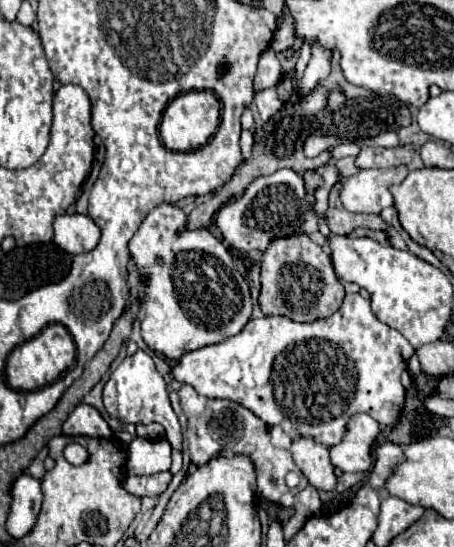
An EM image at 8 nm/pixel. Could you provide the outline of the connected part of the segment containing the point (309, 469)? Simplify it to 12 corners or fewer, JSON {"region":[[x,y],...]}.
{"region":[[307,437],[291,443],[295,465],[315,489],[337,477],[325,445]]}

